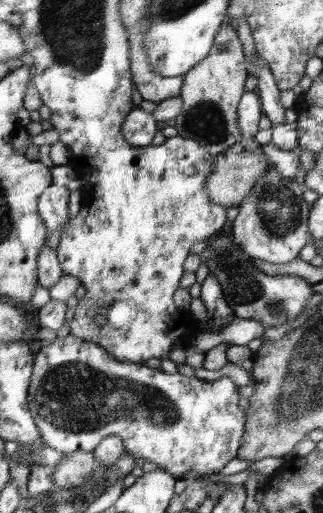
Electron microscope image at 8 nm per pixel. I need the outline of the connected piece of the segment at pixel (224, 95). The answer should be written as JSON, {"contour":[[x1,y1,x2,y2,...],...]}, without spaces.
{"contour":[[222,24,216,32,215,47,204,60,196,64,183,77,182,111,175,117,175,127,180,137,202,143,215,156,244,138,239,125,239,101,248,91,248,45,240,37,240,29,232,24]]}

